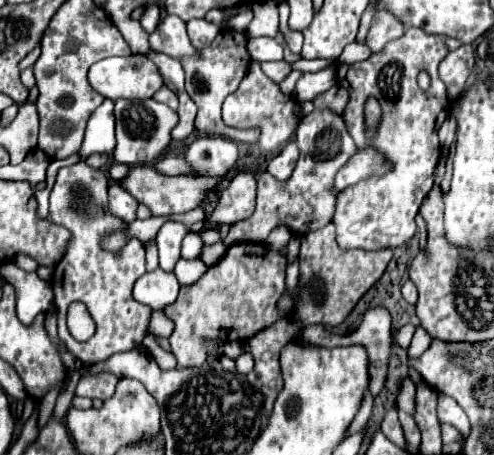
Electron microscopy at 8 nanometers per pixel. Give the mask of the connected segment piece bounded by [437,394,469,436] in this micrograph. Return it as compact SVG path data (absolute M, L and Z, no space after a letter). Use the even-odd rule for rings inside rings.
M439 394L437 414L439 414L439 420L441 420L441 422L447 422L447 424L455 426L463 436L469 434L469 420L467 420L467 414L459 408L459 404L457 404L453 398Z

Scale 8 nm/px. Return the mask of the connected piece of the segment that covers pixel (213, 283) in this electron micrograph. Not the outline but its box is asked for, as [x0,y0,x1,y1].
[165,244,285,368]

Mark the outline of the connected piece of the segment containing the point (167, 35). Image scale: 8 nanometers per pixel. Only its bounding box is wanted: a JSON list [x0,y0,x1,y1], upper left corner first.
[149,16,197,60]

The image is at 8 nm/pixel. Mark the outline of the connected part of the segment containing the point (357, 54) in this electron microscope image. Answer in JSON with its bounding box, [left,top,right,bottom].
[337,42,371,64]

